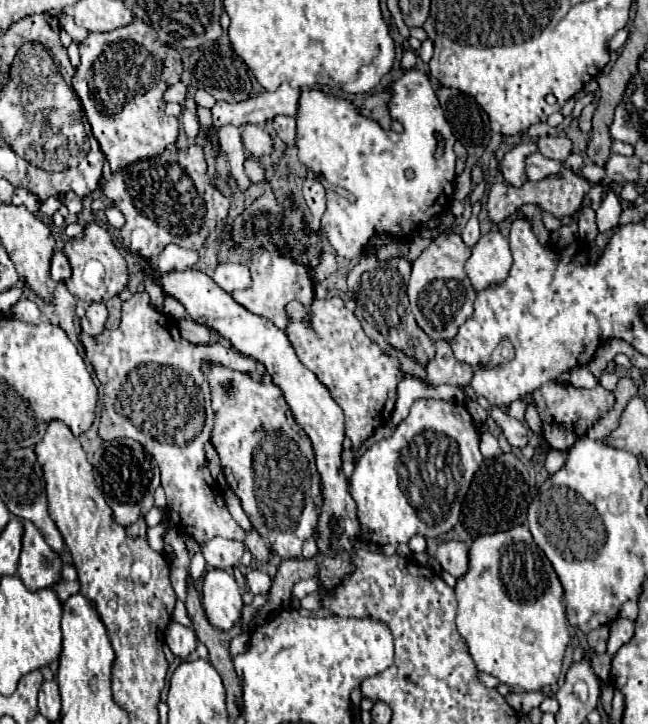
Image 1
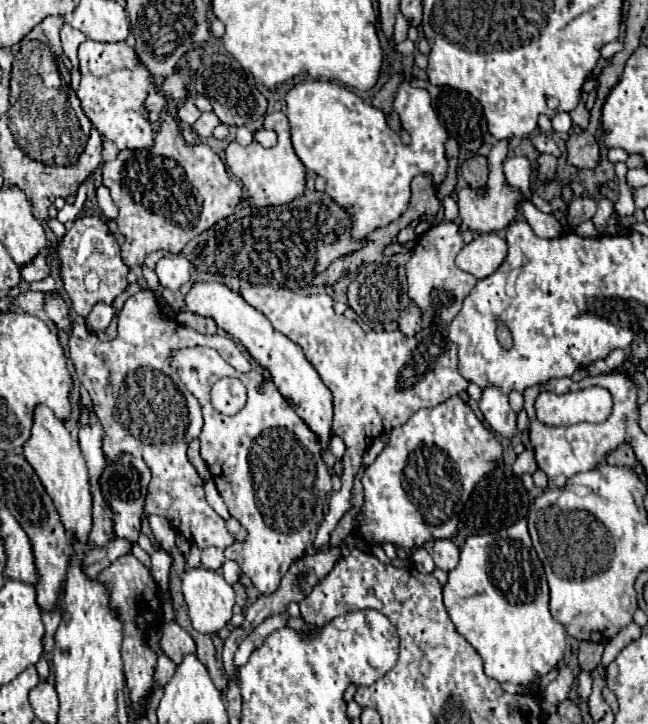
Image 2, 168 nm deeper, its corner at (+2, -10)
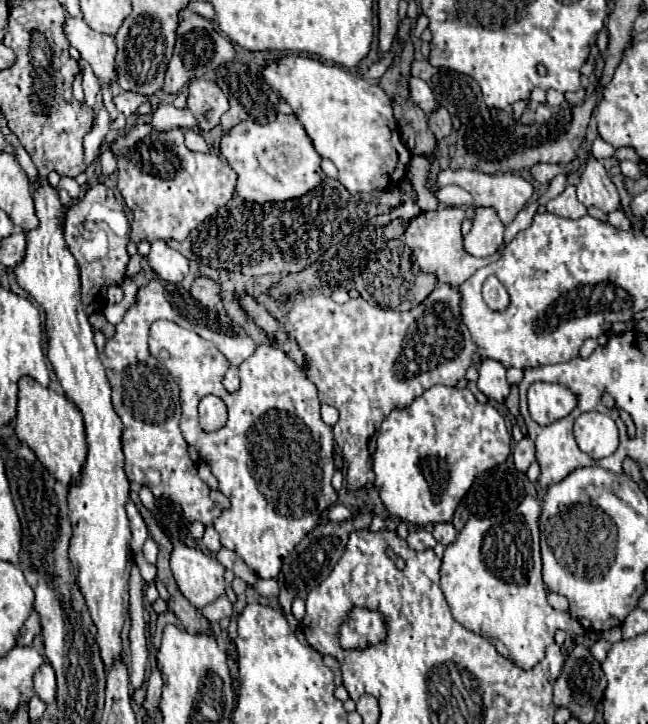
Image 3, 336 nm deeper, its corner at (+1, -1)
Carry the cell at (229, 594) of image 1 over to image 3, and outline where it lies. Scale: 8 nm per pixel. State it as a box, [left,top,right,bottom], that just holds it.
[170,546,226,610]

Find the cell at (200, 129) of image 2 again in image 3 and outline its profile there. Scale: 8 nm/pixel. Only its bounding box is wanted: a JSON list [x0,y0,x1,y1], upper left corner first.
[150,104,196,132]

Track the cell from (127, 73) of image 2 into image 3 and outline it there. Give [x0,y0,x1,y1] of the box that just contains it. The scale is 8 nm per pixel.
[64,16,116,84]

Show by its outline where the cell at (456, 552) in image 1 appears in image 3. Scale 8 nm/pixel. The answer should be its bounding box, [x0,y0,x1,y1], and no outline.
[432,522,456,546]

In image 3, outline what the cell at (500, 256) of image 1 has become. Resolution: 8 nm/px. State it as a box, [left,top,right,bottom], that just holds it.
[464,206,504,258]

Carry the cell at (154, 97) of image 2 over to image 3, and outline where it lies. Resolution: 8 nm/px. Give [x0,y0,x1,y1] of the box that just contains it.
[112,92,148,116]

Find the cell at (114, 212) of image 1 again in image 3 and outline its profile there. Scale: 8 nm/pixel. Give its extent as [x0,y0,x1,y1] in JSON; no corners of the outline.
[100,148,116,174]

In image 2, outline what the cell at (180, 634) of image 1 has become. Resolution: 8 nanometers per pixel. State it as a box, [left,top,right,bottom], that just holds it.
[155,655,177,689]

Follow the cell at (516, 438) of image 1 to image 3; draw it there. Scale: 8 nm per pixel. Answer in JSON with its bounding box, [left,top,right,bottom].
[478,358,510,402]

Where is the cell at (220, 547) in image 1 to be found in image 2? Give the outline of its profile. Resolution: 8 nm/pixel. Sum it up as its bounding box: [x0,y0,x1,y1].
[201,547,225,571]

